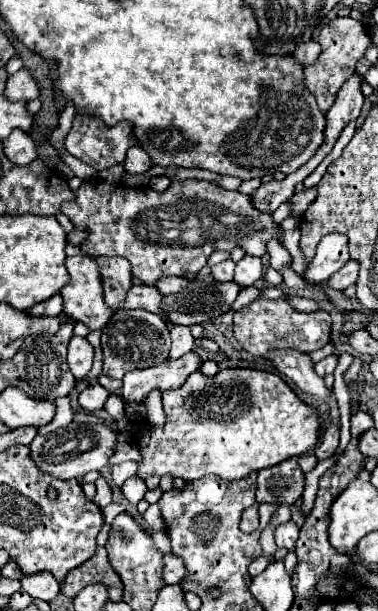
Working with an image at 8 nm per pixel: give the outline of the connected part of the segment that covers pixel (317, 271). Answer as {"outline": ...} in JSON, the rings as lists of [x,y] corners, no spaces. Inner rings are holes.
{"outline":[[[327,234],[319,242],[317,254],[311,260],[309,268],[303,272],[303,280],[311,286],[325,284],[337,270],[343,268],[343,264],[347,260],[349,260],[347,236],[345,234]]]}

